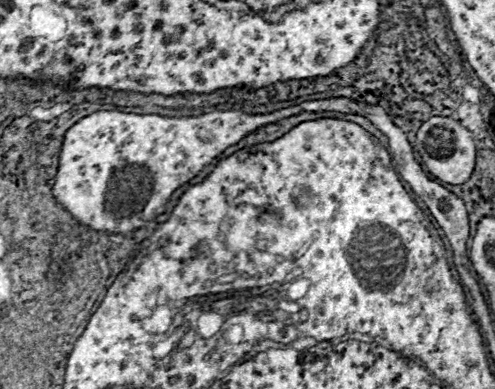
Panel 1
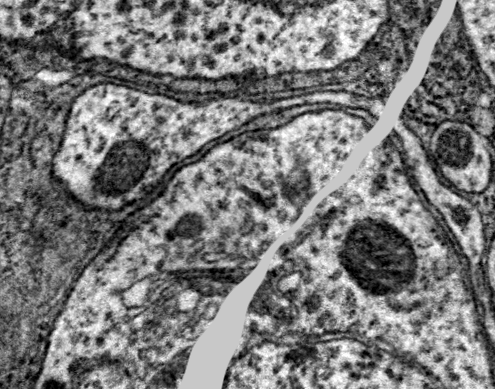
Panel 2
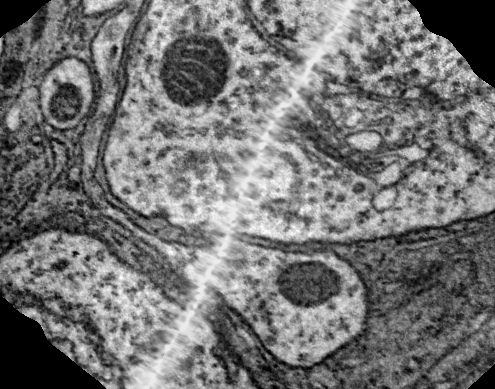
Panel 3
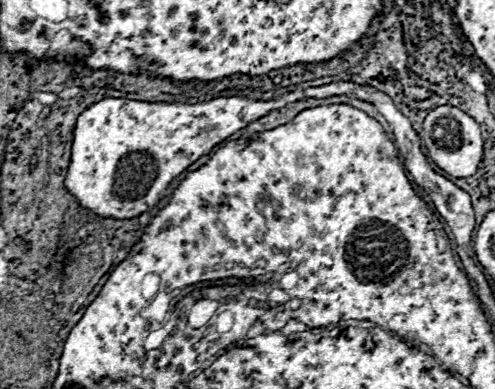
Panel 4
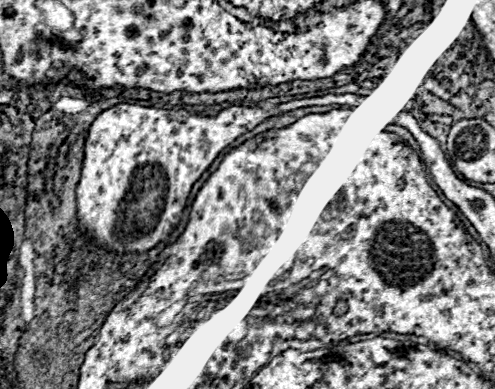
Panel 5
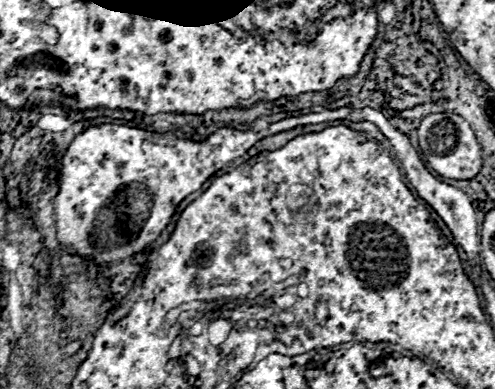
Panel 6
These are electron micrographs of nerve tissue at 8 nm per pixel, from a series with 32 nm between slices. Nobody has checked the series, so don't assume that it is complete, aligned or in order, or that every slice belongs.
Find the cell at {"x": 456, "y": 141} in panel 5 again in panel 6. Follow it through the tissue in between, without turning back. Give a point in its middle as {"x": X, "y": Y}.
{"x": 449, "y": 144}

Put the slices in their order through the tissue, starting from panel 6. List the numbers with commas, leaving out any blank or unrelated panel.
6, 5, 2, 1, 4, 3

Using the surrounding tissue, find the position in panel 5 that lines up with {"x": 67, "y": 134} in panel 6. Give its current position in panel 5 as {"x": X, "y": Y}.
{"x": 85, "y": 116}

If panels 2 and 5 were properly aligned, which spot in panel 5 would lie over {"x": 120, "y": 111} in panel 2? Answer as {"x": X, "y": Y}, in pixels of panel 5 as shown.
{"x": 136, "y": 129}

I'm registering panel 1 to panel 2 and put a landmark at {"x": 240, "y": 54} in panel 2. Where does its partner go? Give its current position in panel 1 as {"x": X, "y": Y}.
{"x": 230, "y": 68}

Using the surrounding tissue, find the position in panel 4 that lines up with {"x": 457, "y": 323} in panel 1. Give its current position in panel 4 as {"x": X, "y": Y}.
{"x": 464, "y": 312}

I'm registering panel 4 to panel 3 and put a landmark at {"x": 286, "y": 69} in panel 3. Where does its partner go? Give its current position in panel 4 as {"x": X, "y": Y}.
{"x": 313, "y": 314}

